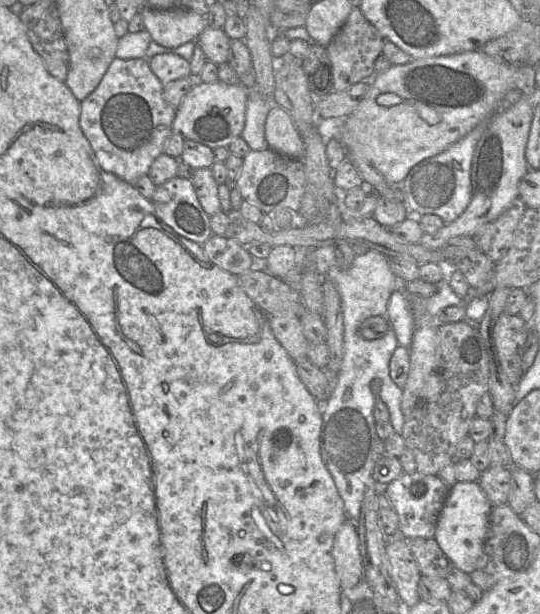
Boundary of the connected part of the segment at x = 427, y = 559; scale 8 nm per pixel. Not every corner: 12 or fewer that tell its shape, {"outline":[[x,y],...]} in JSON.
{"outline":[[435,538],[408,542],[422,575],[447,577],[454,565]]}

